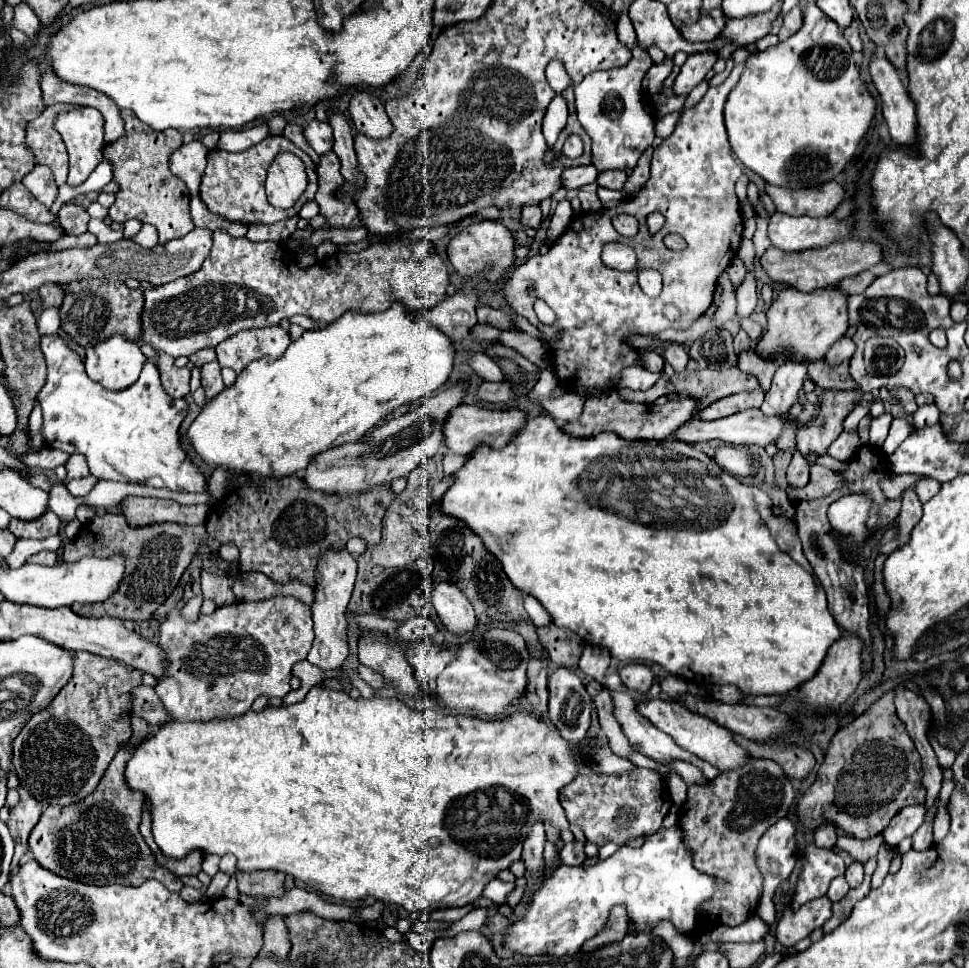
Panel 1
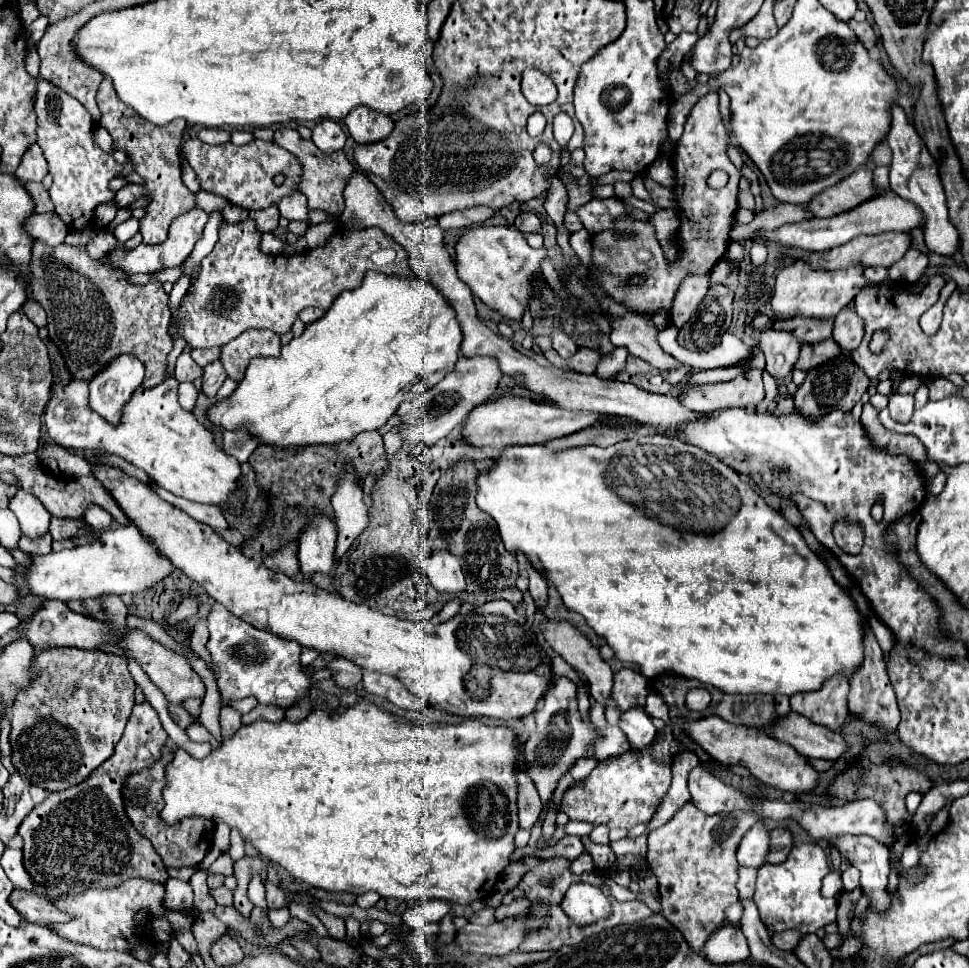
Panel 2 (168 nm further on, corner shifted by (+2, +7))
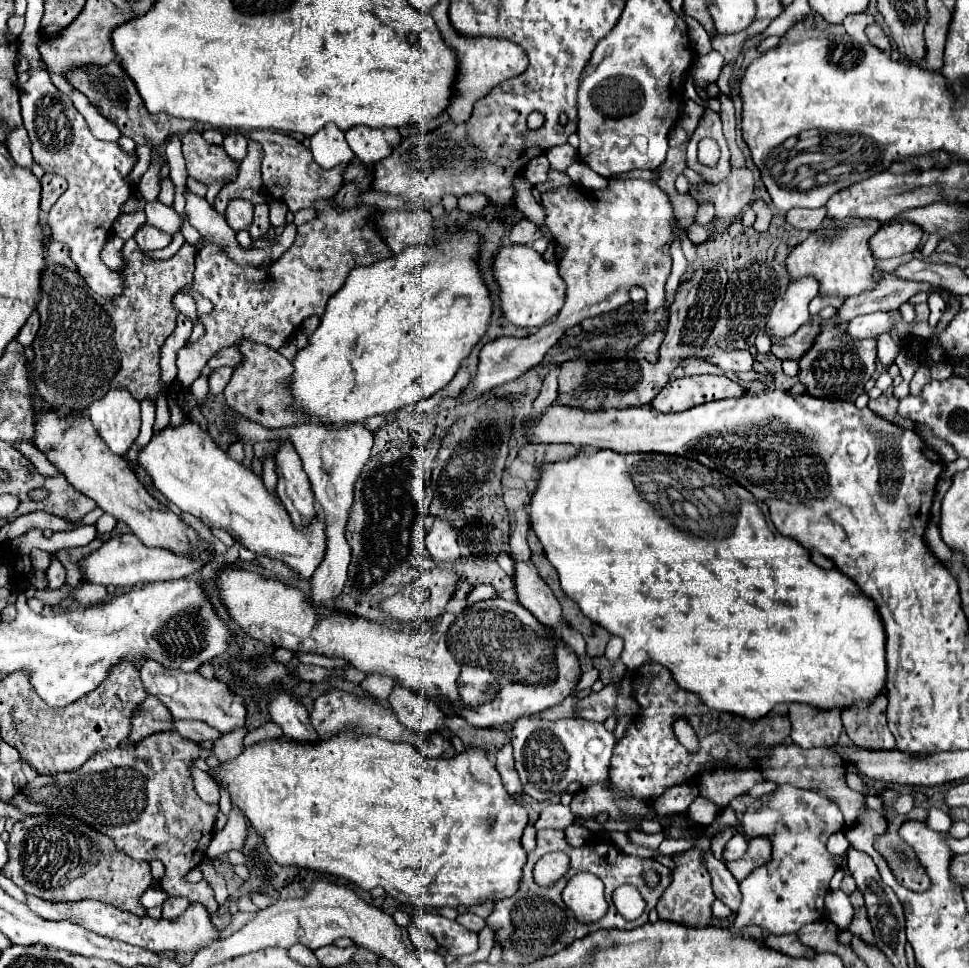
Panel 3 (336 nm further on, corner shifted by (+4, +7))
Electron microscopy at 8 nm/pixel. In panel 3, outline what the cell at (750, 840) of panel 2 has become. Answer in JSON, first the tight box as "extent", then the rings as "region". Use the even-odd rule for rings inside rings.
{"extent":[724,833,750,861],"region":[[[734,833],[734,837],[724,847],[724,859],[726,861],[736,861],[736,859],[744,857],[744,853],[748,849],[748,841],[750,839],[744,833]]]}

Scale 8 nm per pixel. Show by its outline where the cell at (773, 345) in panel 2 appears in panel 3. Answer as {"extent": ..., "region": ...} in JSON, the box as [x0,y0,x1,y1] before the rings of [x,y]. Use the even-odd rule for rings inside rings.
{"extent":[766,279,818,343],"region":[[[802,279],[802,281],[792,281],[788,285],[788,291],[780,301],[776,301],[772,315],[768,319],[766,333],[772,339],[772,343],[784,341],[794,331],[798,331],[800,325],[810,321],[808,303],[816,295],[818,295],[818,281]]]}

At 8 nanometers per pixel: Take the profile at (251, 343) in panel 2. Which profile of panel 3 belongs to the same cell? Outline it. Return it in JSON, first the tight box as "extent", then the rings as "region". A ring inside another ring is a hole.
{"extent":[224,341,294,427],"region":[[[238,341],[238,351],[242,355],[242,363],[234,367],[232,379],[228,381],[224,389],[226,403],[242,413],[246,417],[254,417],[256,421],[262,421],[266,427],[284,427],[294,425],[294,417],[286,413],[286,377],[290,377],[292,363],[280,355],[276,349],[270,349],[268,345],[254,343],[254,341]]]}

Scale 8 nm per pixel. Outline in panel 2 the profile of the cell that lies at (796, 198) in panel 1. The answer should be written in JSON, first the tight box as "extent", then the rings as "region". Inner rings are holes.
{"extent":[808,167,882,217],"region":[[[862,167],[856,173],[852,173],[850,177],[842,179],[838,185],[816,195],[808,203],[808,209],[816,217],[832,217],[832,215],[838,215],[838,213],[858,207],[860,203],[864,203],[880,193],[882,191],[872,181],[872,171]]]}

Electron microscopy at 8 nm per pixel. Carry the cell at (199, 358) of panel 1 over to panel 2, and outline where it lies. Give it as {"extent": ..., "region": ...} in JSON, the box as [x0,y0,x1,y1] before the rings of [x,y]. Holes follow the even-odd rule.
{"extent":[190,347,220,367],"region":[[[210,347],[210,349],[192,349],[190,355],[192,355],[192,359],[194,359],[200,367],[206,367],[208,363],[220,359],[220,347]]]}

